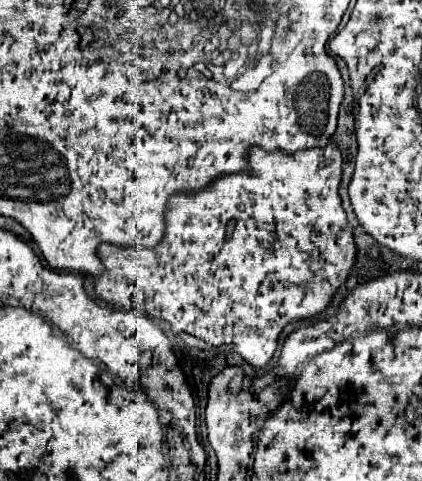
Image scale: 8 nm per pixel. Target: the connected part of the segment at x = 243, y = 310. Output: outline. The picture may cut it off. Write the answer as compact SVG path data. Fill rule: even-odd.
M331 141L325 149L309 149L309 151L297 151L295 155L283 155L279 151L267 153L259 147L251 149L249 153L249 165L251 165L251 175L247 173L239 173L239 175L223 175L219 179L215 179L215 183L211 183L207 189L201 189L197 195L175 195L171 199L171 205L167 209L167 229L165 229L165 237L159 243L159 247L155 249L145 249L145 247L113 247L109 243L103 243L99 247L99 255L105 263L105 273L97 277L95 281L95 291L97 297L101 301L105 301L107 305L115 307L115 309L139 309L143 313L147 313L149 317L155 319L163 319L167 323L171 323L173 333L181 333L183 331L183 319L187 319L189 325L185 325L185 331L193 337L205 337L210 333L213 345L217 345L219 349L229 349L239 353L247 363L251 363L253 367L265 367L267 361L273 357L275 349L277 349L277 337L283 331L283 327L291 321L303 319L303 317L311 317L321 313L333 293L339 289L339 285L345 283L347 275L351 273L353 265L355 265L355 257L357 257L357 249L355 249L355 241L351 235L351 227L345 219L345 211L341 207L341 199L339 199L339 183L341 183L341 151L337 151L339 147ZM235 221L235 231L233 235L227 239L227 223Z

